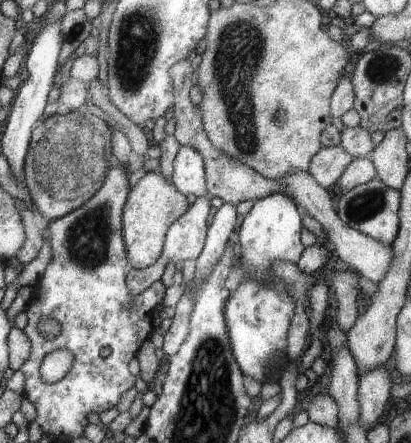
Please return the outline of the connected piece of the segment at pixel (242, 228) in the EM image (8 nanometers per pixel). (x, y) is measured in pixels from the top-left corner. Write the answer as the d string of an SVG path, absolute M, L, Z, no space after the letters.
M273 193L255 201L238 227L239 266L247 278L258 280L257 275L268 276L274 262L296 264L304 248L300 242L302 222L295 203L284 194Z

